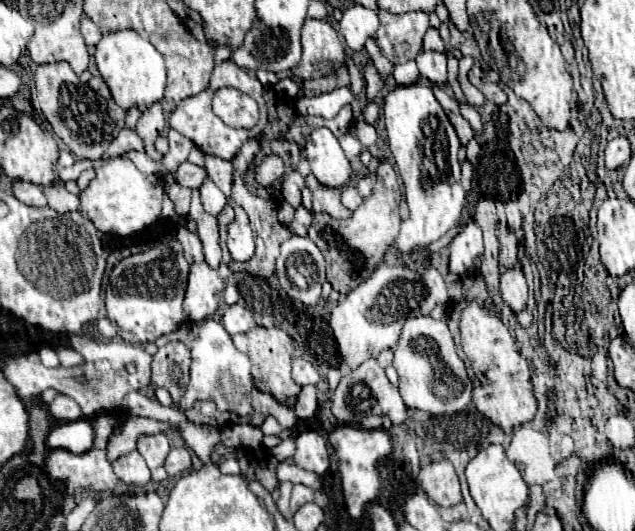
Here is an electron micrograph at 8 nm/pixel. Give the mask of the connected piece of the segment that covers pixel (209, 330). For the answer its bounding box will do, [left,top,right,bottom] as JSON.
[173,318,253,416]

